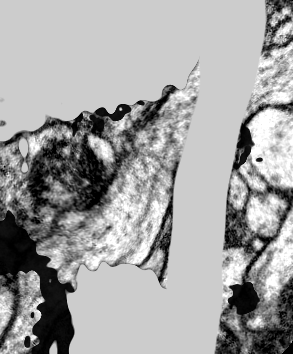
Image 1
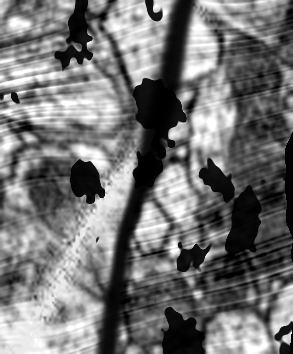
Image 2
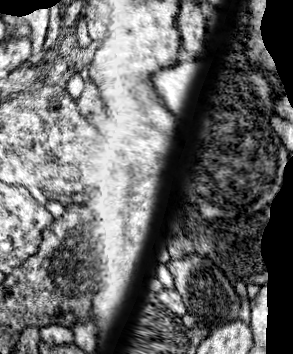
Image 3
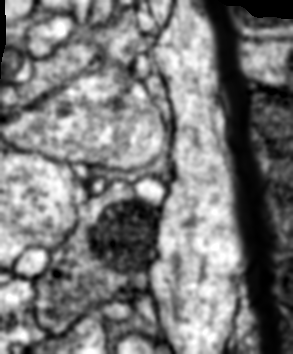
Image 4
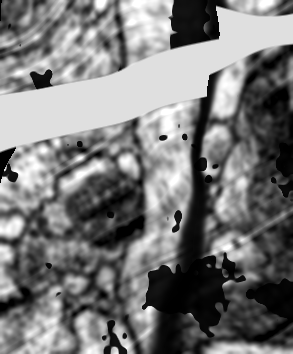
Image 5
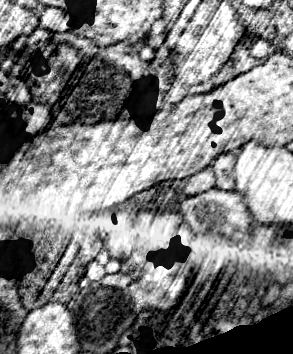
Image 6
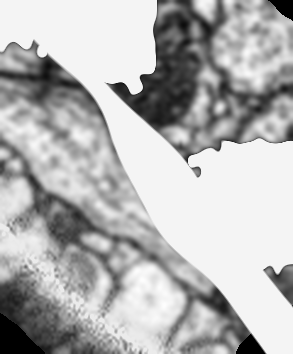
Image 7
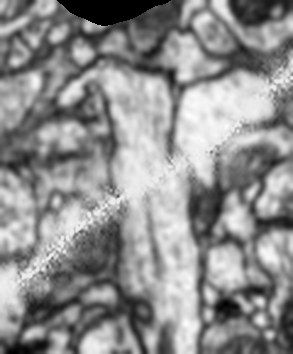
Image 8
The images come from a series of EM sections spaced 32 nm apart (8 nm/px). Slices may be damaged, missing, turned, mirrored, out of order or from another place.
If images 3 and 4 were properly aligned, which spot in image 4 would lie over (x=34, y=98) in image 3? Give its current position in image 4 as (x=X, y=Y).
(x=100, y=77)

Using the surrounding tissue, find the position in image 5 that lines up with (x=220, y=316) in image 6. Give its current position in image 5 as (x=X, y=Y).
(x=290, y=215)

